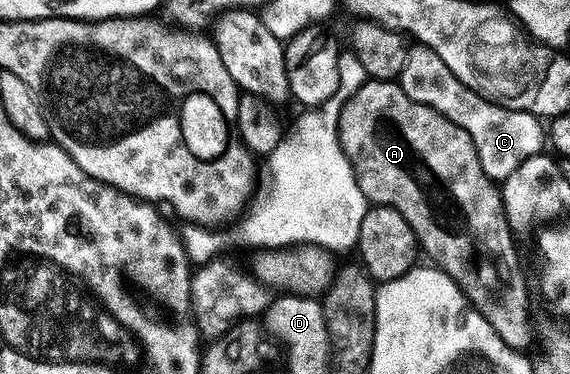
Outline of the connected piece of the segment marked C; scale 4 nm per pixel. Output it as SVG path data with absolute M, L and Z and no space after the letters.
M413 45L402 68L398 85L418 104L426 104L458 124L472 138L480 157L484 175L503 180L530 156L541 153L546 146L546 126L539 117L526 111L510 111L496 103L487 102L462 84L442 62L437 52L423 45Z

